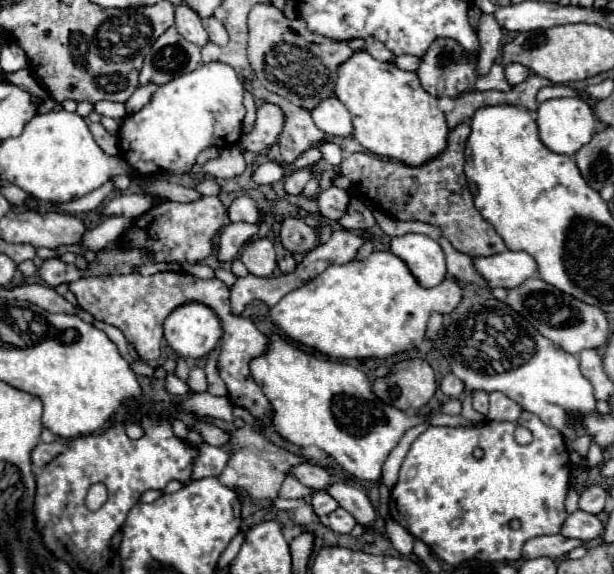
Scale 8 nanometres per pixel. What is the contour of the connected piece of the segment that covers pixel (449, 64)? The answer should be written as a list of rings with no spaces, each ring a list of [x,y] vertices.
[[[436,39],[420,59],[418,77],[434,97],[458,97],[476,79],[476,55],[468,55],[454,39]]]

